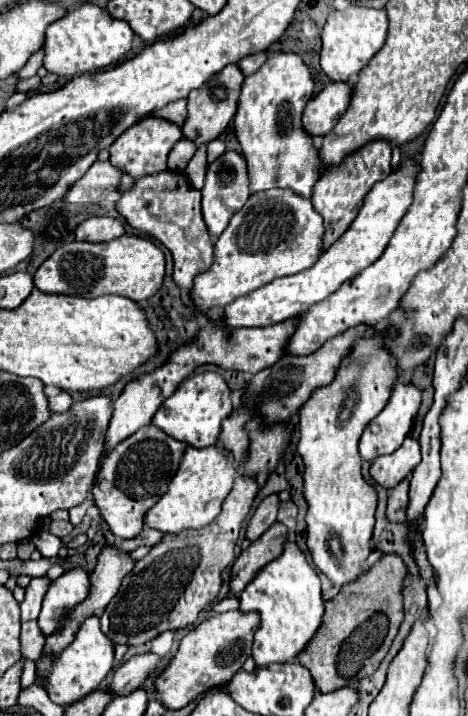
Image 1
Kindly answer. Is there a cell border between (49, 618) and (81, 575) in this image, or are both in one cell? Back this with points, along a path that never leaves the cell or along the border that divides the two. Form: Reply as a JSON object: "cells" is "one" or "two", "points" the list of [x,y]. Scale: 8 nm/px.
{"cells":"one","points":[[47,611],[67,597]]}

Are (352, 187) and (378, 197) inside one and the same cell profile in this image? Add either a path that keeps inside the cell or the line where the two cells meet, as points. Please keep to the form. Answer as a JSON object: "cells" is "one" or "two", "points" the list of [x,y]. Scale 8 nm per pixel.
{"cells":"two","points":[[322,252],[326,252],[347,231],[347,228],[351,226],[351,222],[357,218],[369,190],[372,190],[377,182],[387,178],[392,171]]}

